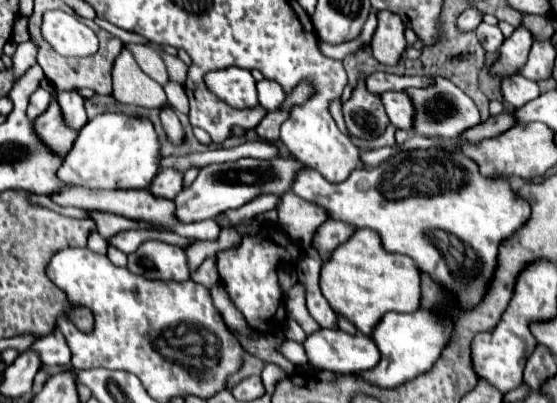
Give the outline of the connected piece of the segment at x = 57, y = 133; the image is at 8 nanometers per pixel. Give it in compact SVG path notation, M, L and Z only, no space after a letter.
M54 98L50 100L48 110L34 120L34 130L38 132L38 136L42 136L42 142L50 146L54 152L58 152L60 156L64 156L72 148L78 136L78 130L70 128L64 122L62 110Z

